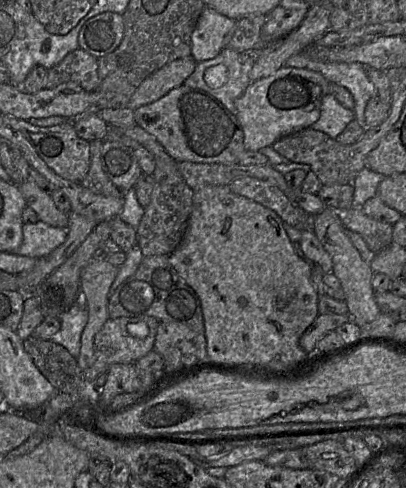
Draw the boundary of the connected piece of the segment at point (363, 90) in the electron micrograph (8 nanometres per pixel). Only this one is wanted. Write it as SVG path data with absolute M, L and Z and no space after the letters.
M303 52L289 58L286 67L306 68L322 74L329 82L349 90L354 99L354 114L358 123L368 128L365 121L365 108L373 95L374 85L367 75L367 66L352 62L325 62L308 58Z

